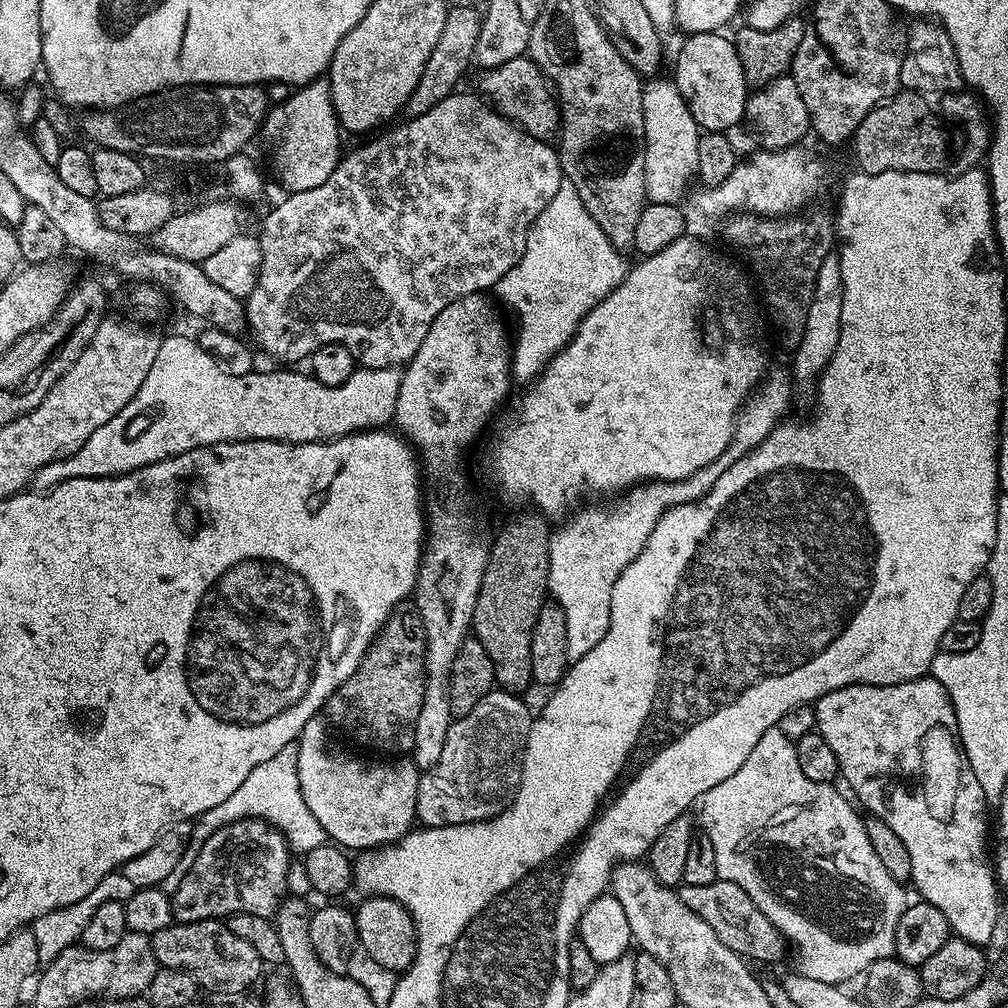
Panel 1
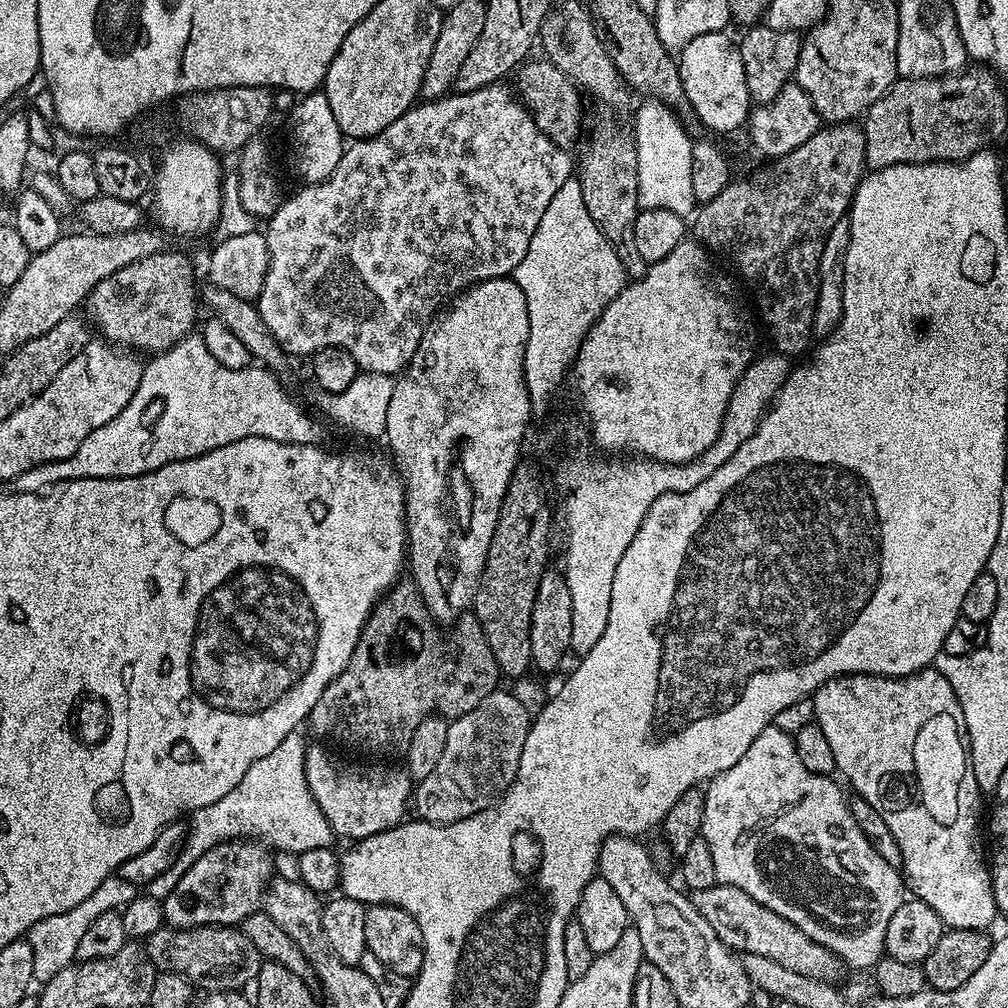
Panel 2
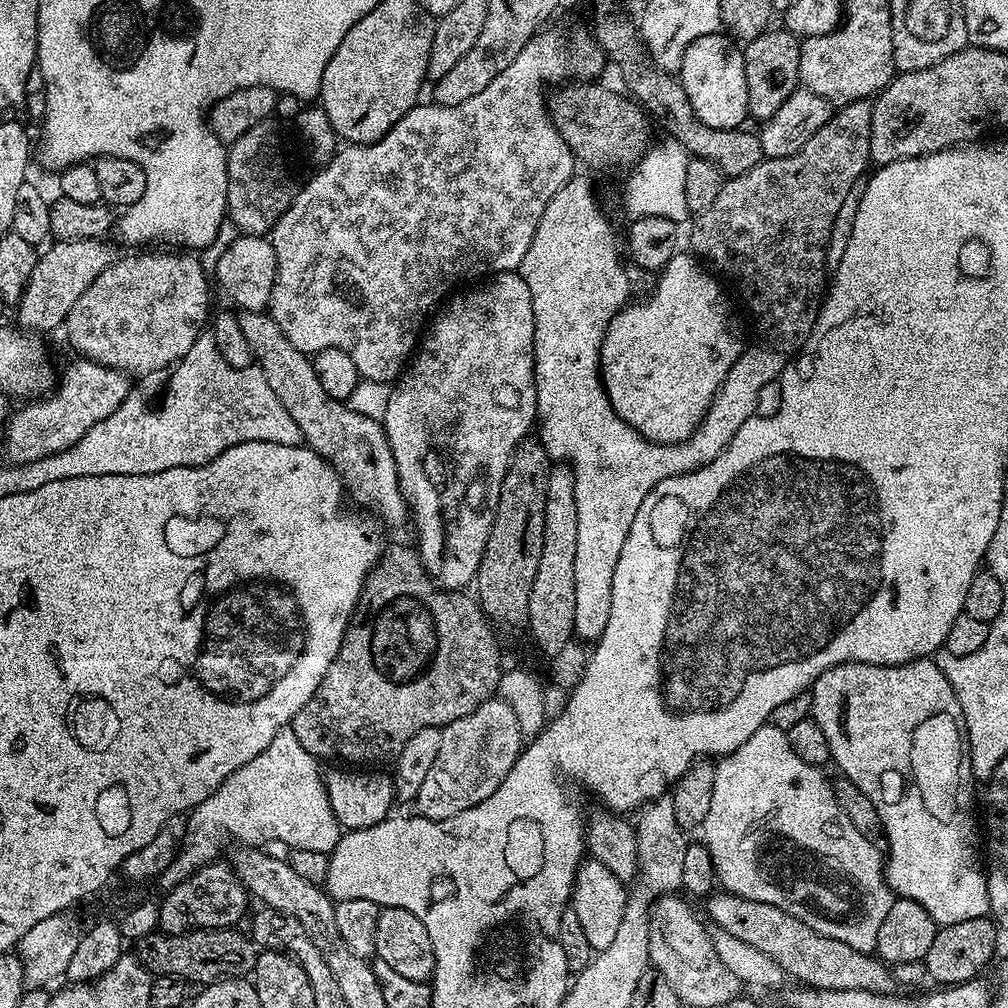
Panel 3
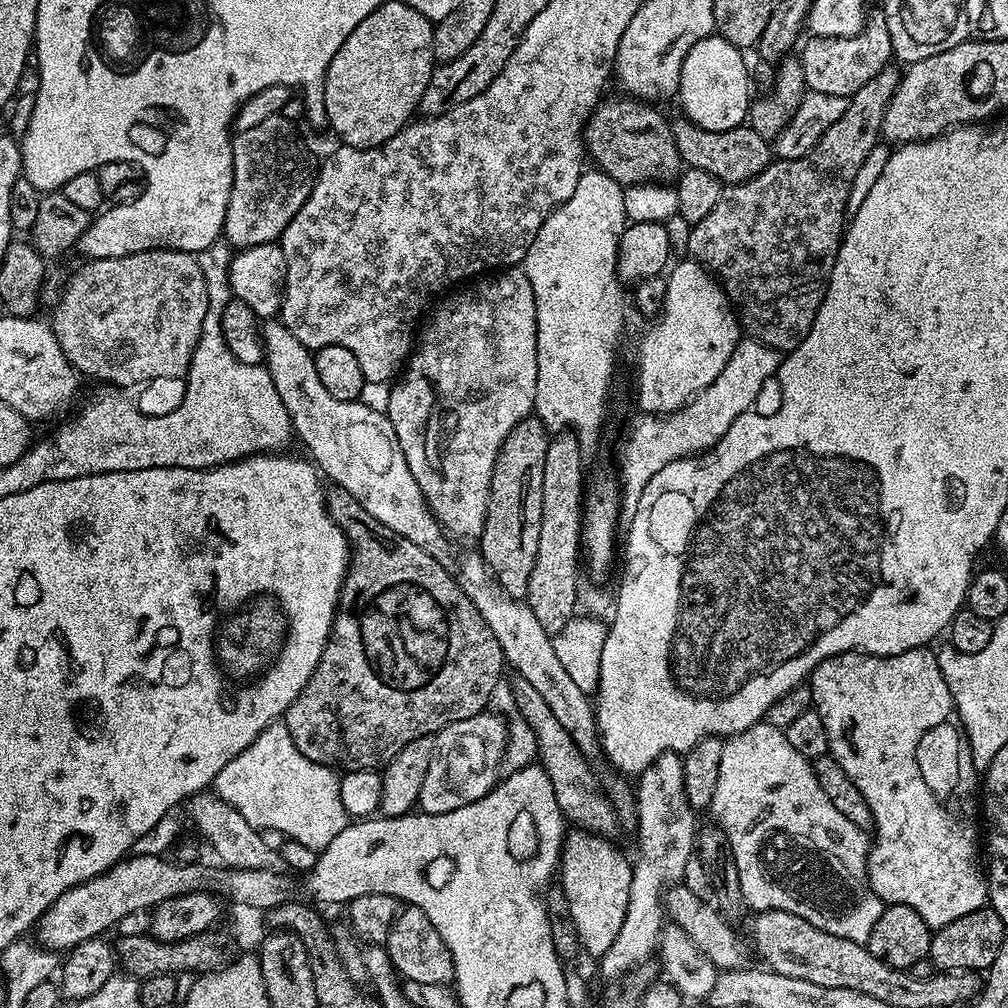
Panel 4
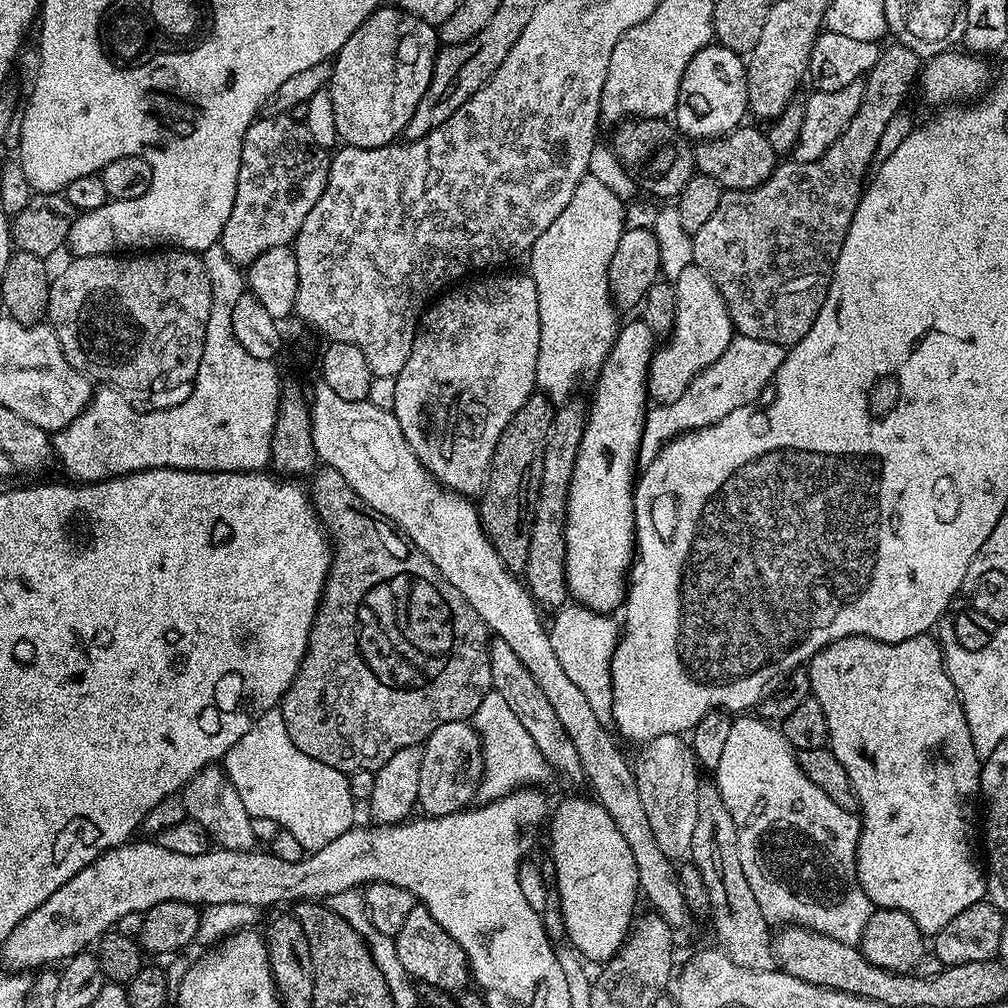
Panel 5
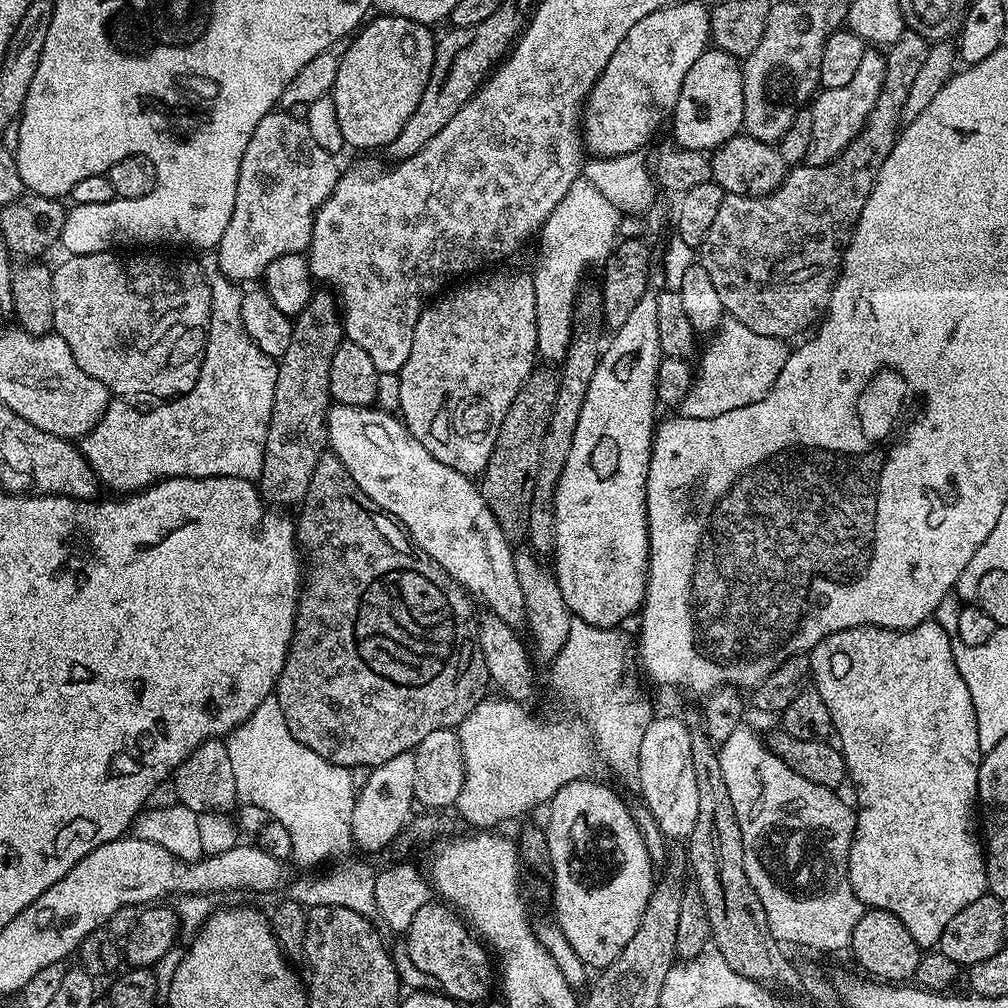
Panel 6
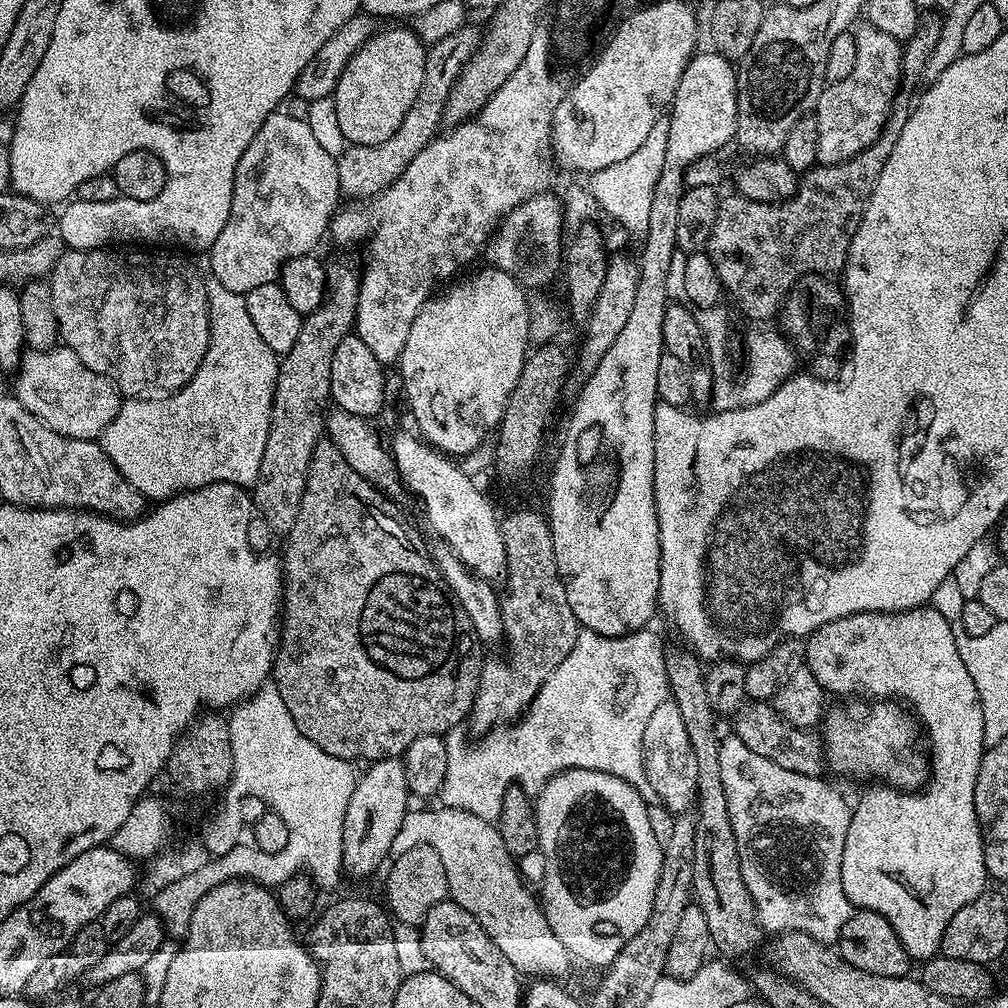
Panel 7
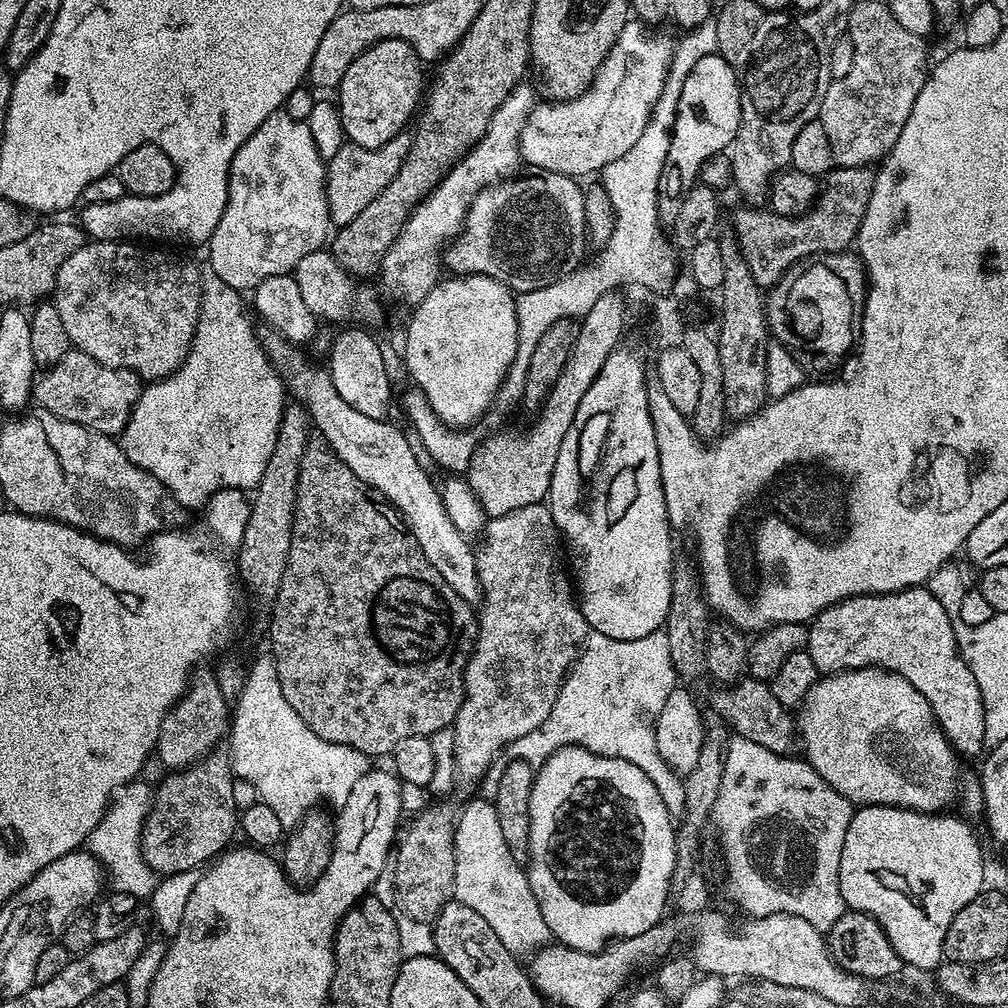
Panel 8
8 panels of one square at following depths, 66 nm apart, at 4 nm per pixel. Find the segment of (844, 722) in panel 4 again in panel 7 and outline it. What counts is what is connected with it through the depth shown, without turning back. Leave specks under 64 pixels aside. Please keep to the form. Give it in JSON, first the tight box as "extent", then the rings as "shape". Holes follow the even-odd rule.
{"extent":[804,606,989,962],"shape":[[[925,606],[922,608],[911,608],[905,612],[855,612],[849,616],[843,616],[837,620],[826,622],[812,635],[807,637],[804,645],[804,660],[806,667],[812,671],[814,678],[818,678],[820,685],[824,687],[825,693],[836,696],[852,696],[855,692],[869,692],[872,698],[899,698],[910,705],[911,711],[922,721],[923,731],[926,733],[926,744],[930,749],[930,775],[923,790],[901,790],[887,786],[868,786],[860,796],[860,801],[855,801],[850,818],[850,830],[846,830],[846,846],[842,850],[842,890],[846,890],[846,898],[857,909],[866,912],[877,912],[882,914],[894,926],[894,932],[906,946],[909,957],[913,961],[923,962],[940,952],[942,934],[946,934],[946,926],[966,902],[974,902],[978,894],[986,891],[984,880],[989,879],[988,871],[984,865],[984,839],[980,833],[980,823],[974,810],[974,786],[978,778],[978,766],[982,762],[986,745],[984,743],[984,723],[982,722],[982,702],[978,698],[978,690],[974,686],[974,678],[966,670],[966,662],[962,662],[962,654],[958,654],[956,645],[957,629],[949,622],[944,613],[936,608]]]}

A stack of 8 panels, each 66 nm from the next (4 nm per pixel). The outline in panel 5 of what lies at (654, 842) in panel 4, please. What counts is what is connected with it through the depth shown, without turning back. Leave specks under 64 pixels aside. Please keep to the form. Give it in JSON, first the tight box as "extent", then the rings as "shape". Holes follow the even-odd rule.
{"extent":[634,734,702,862],"shape":[[[662,734],[658,738],[647,741],[643,748],[644,753],[641,754],[640,761],[635,761],[634,764],[638,794],[642,798],[646,818],[650,818],[650,830],[654,830],[654,838],[658,838],[658,846],[662,846],[662,854],[666,854],[669,860],[676,862],[687,857],[692,851],[694,822],[698,822],[698,786],[702,782],[702,776],[699,776],[701,773],[698,771],[692,745],[683,735]]]}

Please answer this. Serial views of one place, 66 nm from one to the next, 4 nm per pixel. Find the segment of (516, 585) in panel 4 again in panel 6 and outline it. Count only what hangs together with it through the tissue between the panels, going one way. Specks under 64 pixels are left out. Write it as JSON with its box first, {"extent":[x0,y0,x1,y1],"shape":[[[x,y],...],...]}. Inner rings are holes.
{"extent":[478,366,559,542],"shape":[[[543,366],[537,367],[530,378],[526,378],[522,390],[518,390],[518,398],[510,402],[506,418],[502,418],[494,450],[478,484],[486,506],[490,506],[498,526],[512,542],[523,541],[528,534],[530,502],[533,501],[535,479],[538,478],[542,440],[550,422],[550,414],[553,413],[554,402],[557,401],[559,380],[555,371],[551,372]]]}

